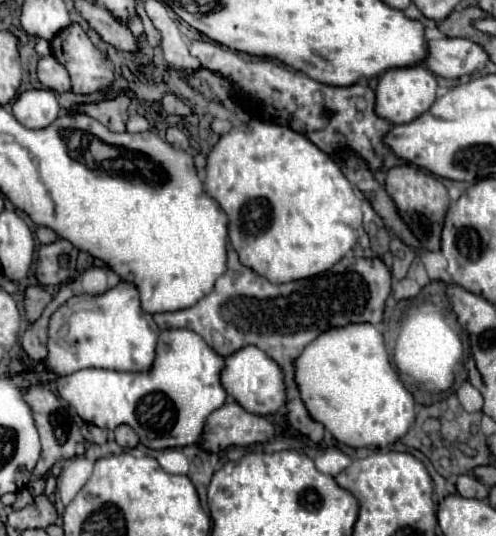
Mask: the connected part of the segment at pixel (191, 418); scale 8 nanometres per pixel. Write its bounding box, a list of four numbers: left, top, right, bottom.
[56,328,228,450]

